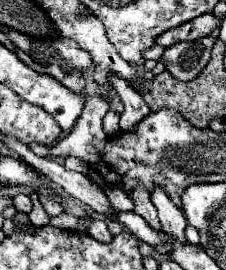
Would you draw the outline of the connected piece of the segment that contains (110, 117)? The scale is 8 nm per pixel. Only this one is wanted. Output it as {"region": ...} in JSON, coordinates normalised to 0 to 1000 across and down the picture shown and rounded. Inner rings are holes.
{"region":[[[487,404],[456,441],[456,478],[478,504],[522,500],[540,489],[527,467],[531,426],[504,407]]]}

